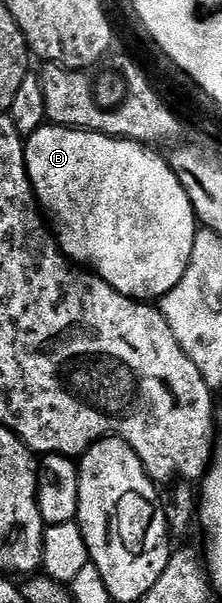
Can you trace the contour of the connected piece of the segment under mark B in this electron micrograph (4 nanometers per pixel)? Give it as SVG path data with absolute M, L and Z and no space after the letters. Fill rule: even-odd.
M43 126L37 128L35 132L25 141L26 146L26 173L30 179L31 186L34 187L34 195L40 205L41 211L45 213L51 221L58 220L62 229L57 229L56 239L62 252L69 260L73 260L79 266L85 266L94 275L98 276L108 286L112 286L120 294L129 296L132 300L143 302L154 302L170 293L184 278L188 270L188 262L192 258L192 242L199 230L200 224L194 215L194 207L184 190L180 186L180 178L170 169L170 161L165 155L157 156L153 147L139 144L136 140L118 140L114 136L105 136L99 132L83 132L76 128L64 128L61 126Z

